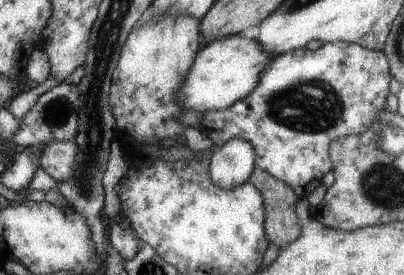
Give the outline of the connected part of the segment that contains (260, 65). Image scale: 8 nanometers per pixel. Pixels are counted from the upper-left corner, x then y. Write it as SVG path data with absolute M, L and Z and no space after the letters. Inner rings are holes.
M241 35L213 40L196 55L195 63L187 74L177 99L184 110L224 110L247 98L258 86L260 77L274 58L261 47L260 41Z

